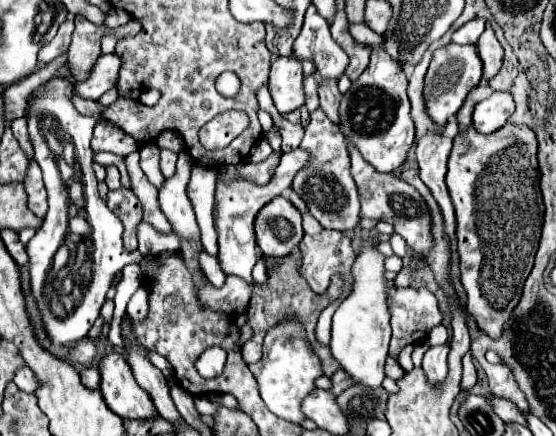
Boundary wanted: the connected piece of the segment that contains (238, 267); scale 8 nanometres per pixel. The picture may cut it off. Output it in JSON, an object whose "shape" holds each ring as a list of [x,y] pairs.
{"shape":[[[297,147],[289,153],[283,153],[283,161],[279,171],[275,173],[275,179],[271,179],[271,183],[267,185],[253,185],[249,181],[231,181],[231,183],[217,183],[217,191],[215,191],[215,227],[219,233],[219,265],[223,269],[225,275],[235,275],[241,277],[245,281],[253,281],[251,279],[251,269],[257,261],[257,243],[255,243],[255,231],[253,231],[253,221],[255,215],[259,213],[259,209],[263,205],[267,205],[273,197],[281,195],[285,189],[291,187],[291,181],[295,177],[295,173],[299,169],[303,169],[309,161],[309,153],[303,147]]]}

